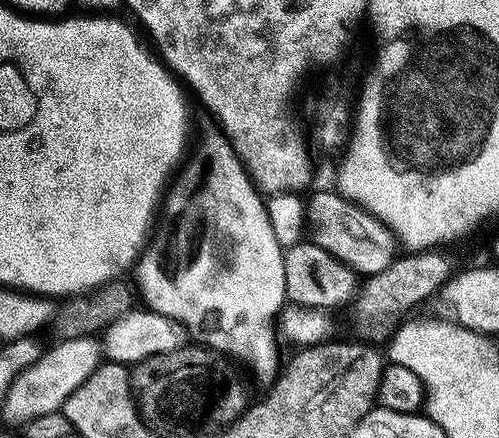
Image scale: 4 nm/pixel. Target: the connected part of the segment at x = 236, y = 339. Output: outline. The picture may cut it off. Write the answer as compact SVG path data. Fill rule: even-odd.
M216 133L201 146L202 156L209 158L209 175L198 184L197 191L182 208L165 246L158 250L150 248L142 254L135 267L135 286L140 301L148 309L165 318L175 319L186 328L197 330L204 318L213 318L213 323L205 330L204 345L210 350L221 351L242 367L249 366L250 372L265 388L269 388L277 381L283 369L281 350L277 347L279 330L276 325L272 326L272 322L273 318L277 320L282 317L287 306L287 254L279 236L275 236L266 199L254 186L245 163L237 154L236 146L224 133Z

